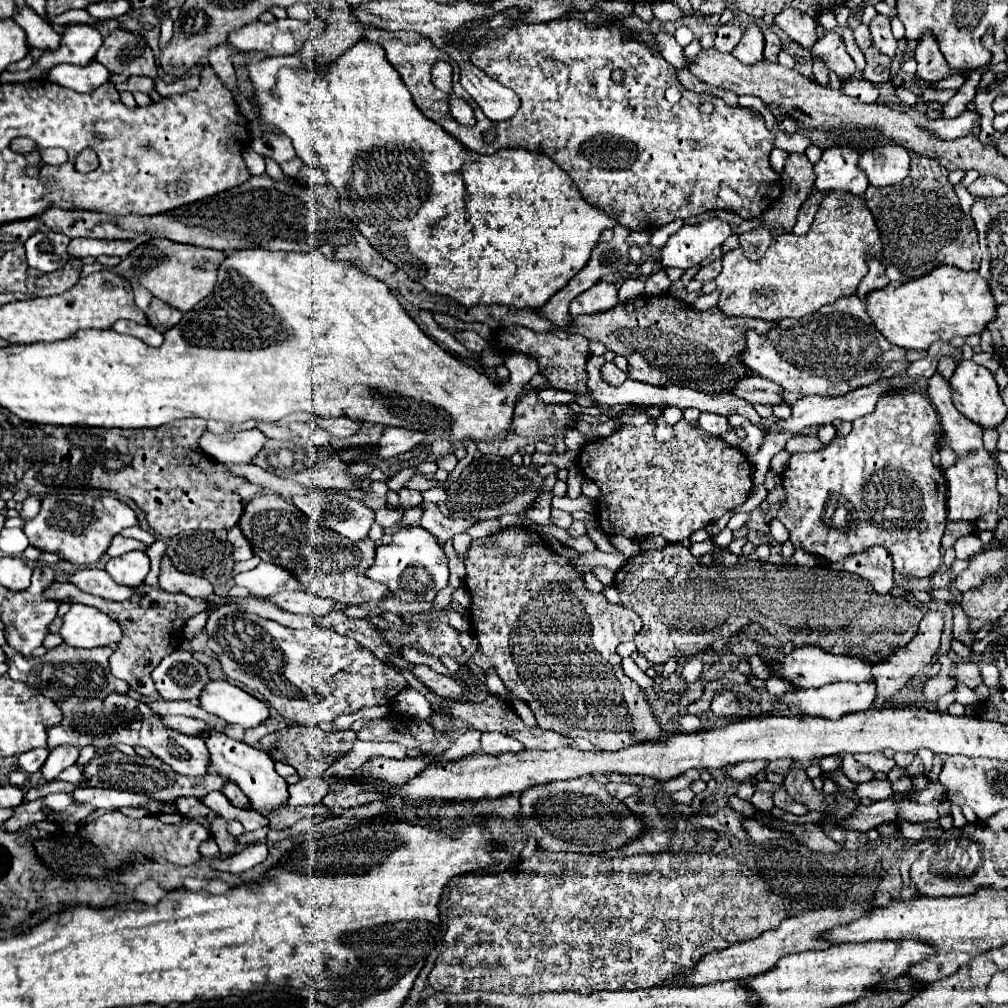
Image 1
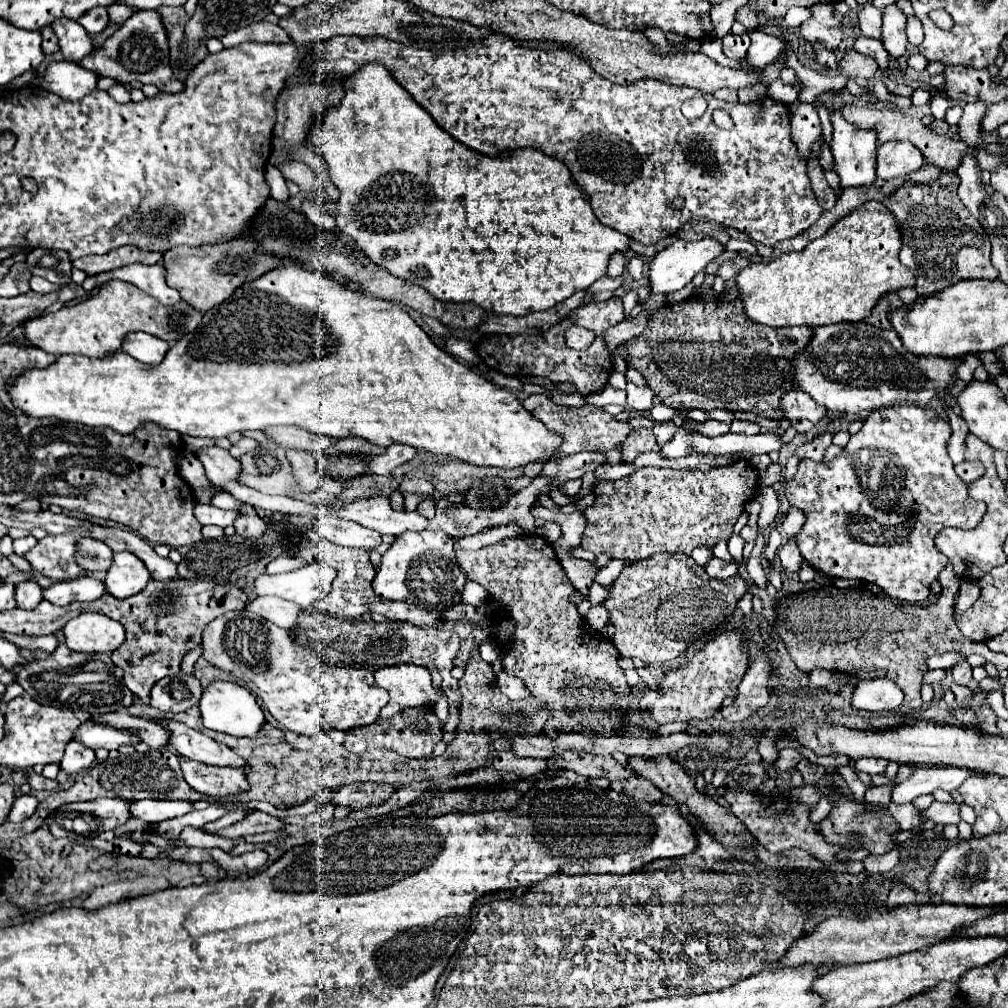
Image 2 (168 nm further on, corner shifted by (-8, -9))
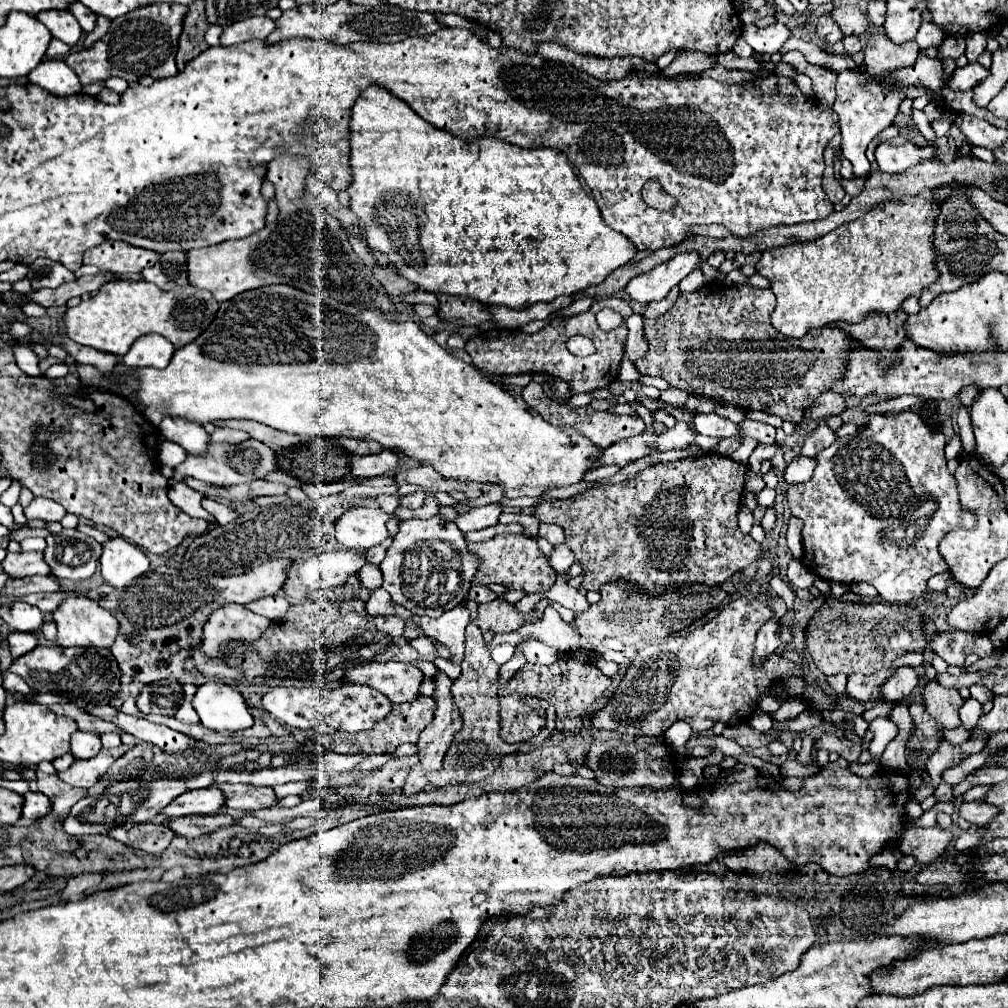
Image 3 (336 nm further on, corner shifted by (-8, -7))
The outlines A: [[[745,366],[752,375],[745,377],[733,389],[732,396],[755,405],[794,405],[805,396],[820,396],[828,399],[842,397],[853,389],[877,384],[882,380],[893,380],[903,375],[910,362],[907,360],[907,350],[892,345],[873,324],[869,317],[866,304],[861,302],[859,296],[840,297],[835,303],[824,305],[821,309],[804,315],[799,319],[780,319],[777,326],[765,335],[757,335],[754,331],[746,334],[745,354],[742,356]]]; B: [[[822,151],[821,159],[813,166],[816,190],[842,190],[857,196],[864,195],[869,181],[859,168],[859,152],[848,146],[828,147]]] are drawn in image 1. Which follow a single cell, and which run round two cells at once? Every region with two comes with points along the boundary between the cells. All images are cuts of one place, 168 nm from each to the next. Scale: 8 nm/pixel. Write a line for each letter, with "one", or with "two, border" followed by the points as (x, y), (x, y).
A: two, border (752, 374), (756, 373), (777, 383), (781, 387), (783, 398), (786, 401)
B: one

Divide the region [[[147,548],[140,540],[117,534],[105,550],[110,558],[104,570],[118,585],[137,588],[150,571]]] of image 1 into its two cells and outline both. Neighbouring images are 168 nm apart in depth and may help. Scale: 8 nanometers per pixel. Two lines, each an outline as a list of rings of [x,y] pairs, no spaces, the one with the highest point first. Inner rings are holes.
[[[117,534],[117,536],[113,537],[109,547],[105,550],[106,556],[110,558],[119,557],[129,551],[139,550],[146,551],[147,546],[145,543],[142,543],[140,540],[136,541],[134,538],[128,539],[127,537],[123,537],[121,534]]]
[[[129,551],[119,557],[109,558],[104,570],[118,585],[137,588],[150,571],[150,559],[144,551]]]

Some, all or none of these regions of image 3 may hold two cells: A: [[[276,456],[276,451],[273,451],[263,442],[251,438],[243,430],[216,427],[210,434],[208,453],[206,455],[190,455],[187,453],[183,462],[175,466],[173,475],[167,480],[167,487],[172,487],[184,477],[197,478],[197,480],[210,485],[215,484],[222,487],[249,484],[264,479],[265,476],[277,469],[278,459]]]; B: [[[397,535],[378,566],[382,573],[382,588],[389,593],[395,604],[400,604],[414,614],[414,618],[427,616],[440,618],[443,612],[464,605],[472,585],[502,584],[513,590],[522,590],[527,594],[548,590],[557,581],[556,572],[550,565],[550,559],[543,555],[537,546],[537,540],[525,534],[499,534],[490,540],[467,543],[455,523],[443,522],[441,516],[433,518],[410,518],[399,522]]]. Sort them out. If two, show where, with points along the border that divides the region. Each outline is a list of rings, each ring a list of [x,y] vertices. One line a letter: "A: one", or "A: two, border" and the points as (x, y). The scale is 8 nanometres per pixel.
A: two, border (249, 437), (238, 443), (210, 441)
B: two, border (468, 543), (467, 546), (479, 559), (478, 569), (471, 579), (472, 584)

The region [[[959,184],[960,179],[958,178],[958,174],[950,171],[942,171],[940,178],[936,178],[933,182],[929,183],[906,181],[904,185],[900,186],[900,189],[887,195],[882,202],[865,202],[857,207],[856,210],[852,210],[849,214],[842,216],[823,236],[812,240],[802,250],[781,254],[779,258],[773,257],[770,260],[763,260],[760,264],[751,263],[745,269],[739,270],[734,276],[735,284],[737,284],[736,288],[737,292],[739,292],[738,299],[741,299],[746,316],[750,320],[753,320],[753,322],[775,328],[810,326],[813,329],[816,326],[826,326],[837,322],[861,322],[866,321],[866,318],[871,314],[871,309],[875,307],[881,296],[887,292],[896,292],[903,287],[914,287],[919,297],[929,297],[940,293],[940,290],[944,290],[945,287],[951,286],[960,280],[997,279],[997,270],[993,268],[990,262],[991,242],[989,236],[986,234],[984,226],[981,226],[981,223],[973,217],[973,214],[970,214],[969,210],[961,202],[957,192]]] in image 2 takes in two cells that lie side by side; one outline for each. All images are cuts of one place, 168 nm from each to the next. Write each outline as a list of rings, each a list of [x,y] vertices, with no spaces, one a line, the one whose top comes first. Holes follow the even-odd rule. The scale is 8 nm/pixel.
[[[942,171],[940,178],[933,182],[906,181],[882,200],[900,229],[902,248],[898,258],[913,272],[914,289],[919,297],[940,293],[964,279],[997,279],[997,270],[990,262],[989,236],[961,202],[957,192],[959,184],[956,172]]]
[[[868,201],[842,216],[823,236],[812,240],[802,250],[781,254],[760,264],[751,263],[739,270],[734,276],[738,299],[750,320],[769,327],[810,326],[813,329],[837,322],[866,321],[883,294],[914,287],[913,272],[898,258],[901,248],[900,229],[891,211],[882,202]]]

